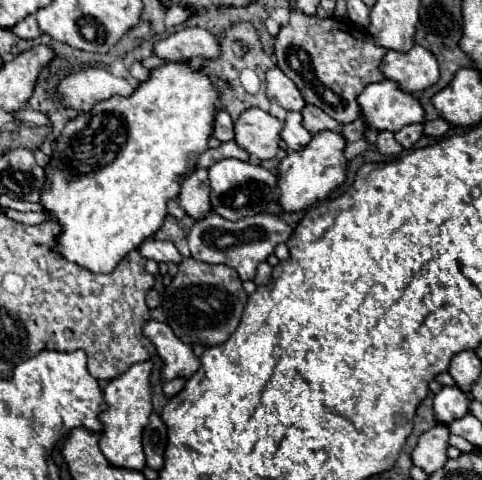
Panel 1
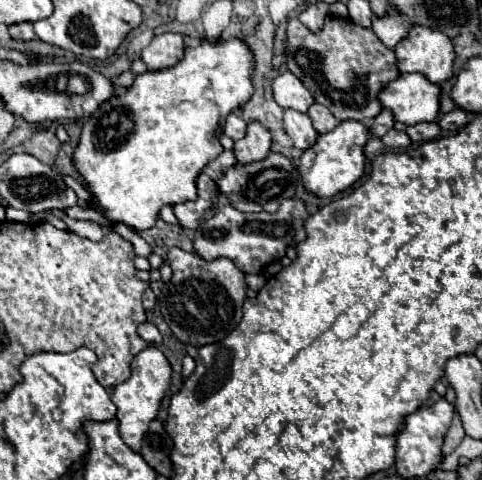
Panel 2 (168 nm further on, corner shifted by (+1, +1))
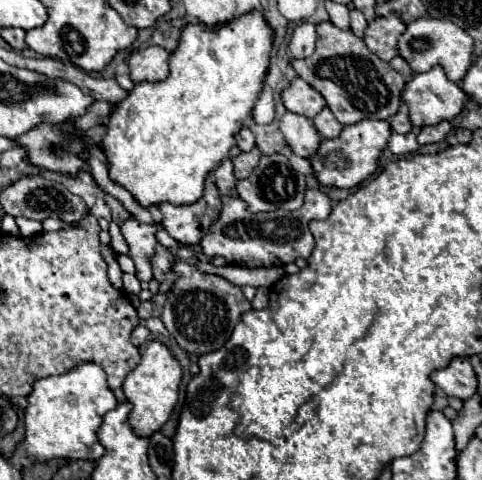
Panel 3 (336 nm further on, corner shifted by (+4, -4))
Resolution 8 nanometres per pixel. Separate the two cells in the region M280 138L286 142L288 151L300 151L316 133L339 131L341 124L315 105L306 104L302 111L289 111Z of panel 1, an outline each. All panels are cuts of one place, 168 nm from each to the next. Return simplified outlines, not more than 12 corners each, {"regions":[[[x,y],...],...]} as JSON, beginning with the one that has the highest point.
{"regions":[[[306,104],[302,126],[312,136],[339,131],[340,123],[315,105]],[[289,111],[280,138],[288,151],[300,151],[312,140],[302,114]]]}

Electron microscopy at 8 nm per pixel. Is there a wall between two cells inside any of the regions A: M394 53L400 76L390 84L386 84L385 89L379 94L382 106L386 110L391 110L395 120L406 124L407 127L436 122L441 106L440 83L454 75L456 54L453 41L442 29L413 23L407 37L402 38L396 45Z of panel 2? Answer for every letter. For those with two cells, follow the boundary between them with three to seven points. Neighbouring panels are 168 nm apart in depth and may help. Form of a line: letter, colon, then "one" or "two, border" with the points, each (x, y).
A: two, border (400, 74), (419, 71), (431, 81), (439, 83)

